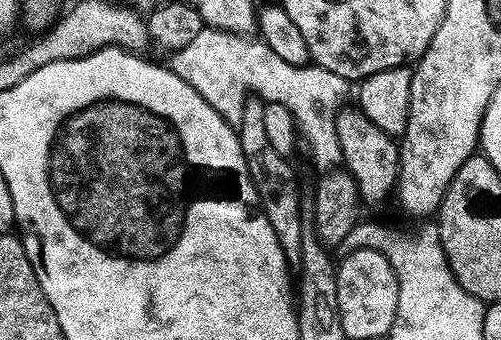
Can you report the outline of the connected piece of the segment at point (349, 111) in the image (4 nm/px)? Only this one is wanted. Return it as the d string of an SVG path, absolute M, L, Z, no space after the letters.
M343 106L336 117L336 133L340 137L340 153L345 170L356 181L358 197L363 204L382 203L395 194L398 185L398 174L402 164L402 153L399 144L391 135L372 125L368 117L359 111L357 106Z

